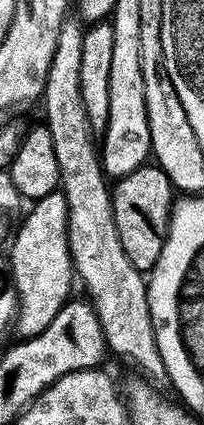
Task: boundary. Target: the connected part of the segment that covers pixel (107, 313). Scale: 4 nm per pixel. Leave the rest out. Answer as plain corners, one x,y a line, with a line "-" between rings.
64,29
60,33
60,41
56,45
56,57
52,61
50,76
46,82
45,122
50,128
50,136
56,149
56,161
60,165
60,187
66,196
66,204
70,210
70,257
74,260
80,283
86,286
89,298
92,300
94,311
99,317
103,333
108,336
108,347
111,352
115,351
147,376
165,374
163,358
160,357
158,342
154,336
154,326
150,316
150,307
146,303
148,279
141,271
137,271
128,261
128,253
124,253
124,245
120,241
120,233
116,229
114,220
114,200
107,176
104,174
100,155
94,152
92,128
88,121
88,115
84,109
84,101
80,93
80,61
84,61
84,34
81,30
70,31

